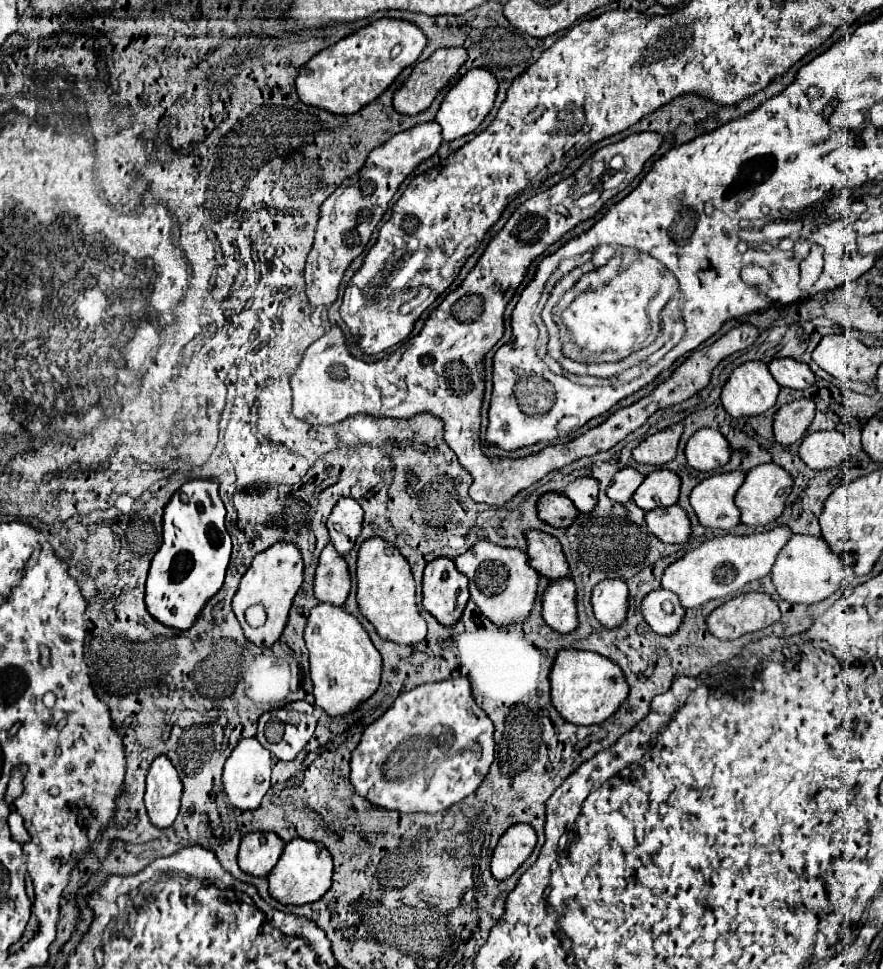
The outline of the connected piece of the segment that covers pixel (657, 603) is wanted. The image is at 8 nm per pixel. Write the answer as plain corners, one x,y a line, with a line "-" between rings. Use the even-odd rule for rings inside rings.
657,589
651,591
643,603
641,603
643,619
649,623
649,627
659,635
671,635
675,629
679,629
685,609
679,605
675,593

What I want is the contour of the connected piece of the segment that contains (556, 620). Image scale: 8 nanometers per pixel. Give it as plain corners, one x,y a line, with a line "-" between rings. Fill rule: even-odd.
569,577
553,579
541,601
541,615
549,627
559,633
569,633
577,627
575,583

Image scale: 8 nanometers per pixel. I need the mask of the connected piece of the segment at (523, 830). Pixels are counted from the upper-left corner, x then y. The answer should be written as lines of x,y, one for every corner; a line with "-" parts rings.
527,823
511,825
507,833
499,839
499,845
495,847
495,853
491,857
491,873
495,879
507,879
513,875
513,871
531,855
535,849
537,835
535,829

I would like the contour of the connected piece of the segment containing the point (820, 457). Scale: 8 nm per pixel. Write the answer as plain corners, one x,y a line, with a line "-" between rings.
817,431
803,439
799,457
811,469
831,469
841,465
851,455
849,439
841,431

